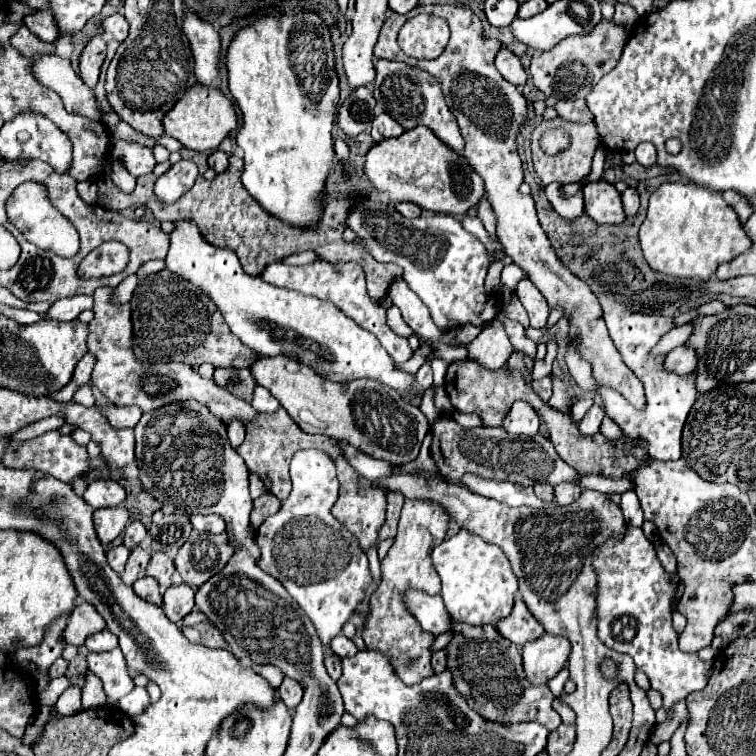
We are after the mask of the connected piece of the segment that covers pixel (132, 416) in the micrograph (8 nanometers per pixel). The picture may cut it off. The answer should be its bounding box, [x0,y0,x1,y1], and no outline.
[99,405,141,427]

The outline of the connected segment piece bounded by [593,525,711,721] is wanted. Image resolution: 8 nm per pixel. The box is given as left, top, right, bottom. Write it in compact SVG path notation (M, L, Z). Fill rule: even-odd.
M629 525L621 541L609 539L593 553L593 567L597 571L597 619L599 639L633 657L639 671L649 677L651 689L663 695L663 709L667 721L671 707L693 691L701 691L711 673L711 663L701 661L697 653L683 653L677 645L677 633L671 627L671 601L675 587L669 573L657 559L653 543L639 527Z

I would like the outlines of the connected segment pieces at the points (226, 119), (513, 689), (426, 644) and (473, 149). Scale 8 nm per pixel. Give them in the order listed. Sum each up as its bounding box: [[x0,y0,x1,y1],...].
[[163,83,237,151],[447,621,561,729],[363,501,449,685],[375,5,645,409]]

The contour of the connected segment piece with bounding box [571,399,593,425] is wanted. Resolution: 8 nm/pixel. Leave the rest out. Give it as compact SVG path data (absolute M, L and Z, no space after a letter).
M581 399L581 401L575 401L575 405L571 407L573 411L571 411L571 415L573 415L573 421L575 421L575 425L583 419L583 415L589 411L589 407L593 405L593 399Z

